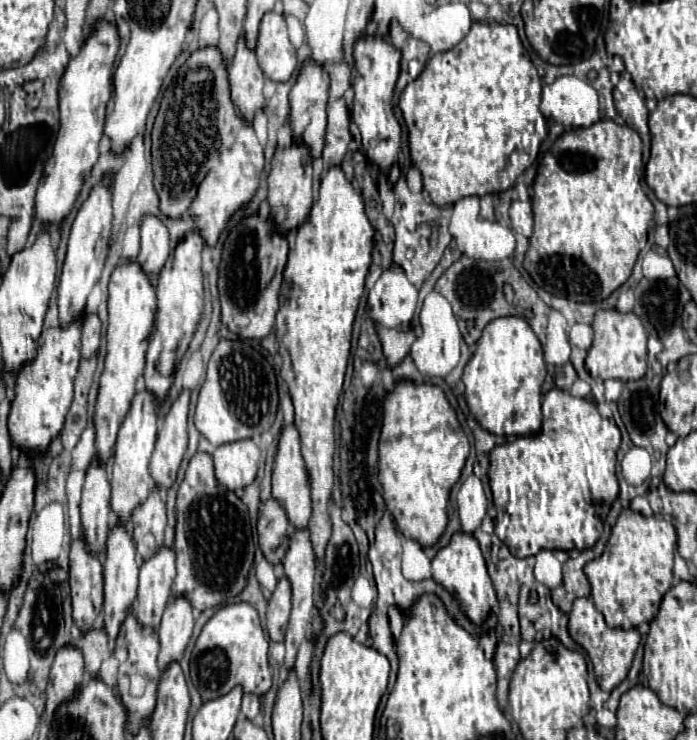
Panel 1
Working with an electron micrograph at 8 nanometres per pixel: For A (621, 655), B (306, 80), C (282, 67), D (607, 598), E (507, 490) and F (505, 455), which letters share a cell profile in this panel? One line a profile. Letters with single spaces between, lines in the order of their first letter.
A
B
C
D
E F

